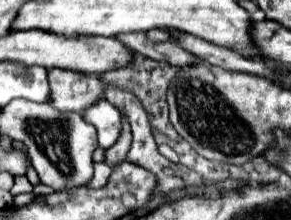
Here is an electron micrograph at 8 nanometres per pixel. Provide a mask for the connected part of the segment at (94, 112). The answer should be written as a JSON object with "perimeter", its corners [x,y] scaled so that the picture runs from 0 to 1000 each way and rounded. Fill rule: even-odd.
{"perimeter":[[[351,441],[337,477],[309,477],[309,495],[289,495],[282,532],[296,532],[309,568],[323,568],[337,605],[337,659],[351,677],[371,677],[399,650],[419,568],[412,568],[412,505],[392,477],[378,477],[378,459]]]}

